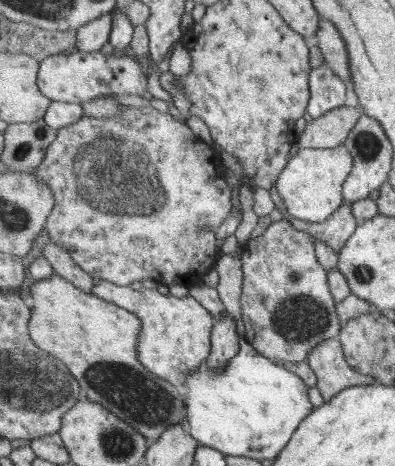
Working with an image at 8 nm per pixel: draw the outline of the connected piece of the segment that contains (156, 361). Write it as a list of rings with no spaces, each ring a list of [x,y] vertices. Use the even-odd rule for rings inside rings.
[[[101,281],[92,292],[111,302],[136,313],[143,321],[140,331],[140,362],[151,373],[182,388],[188,383],[188,373],[205,364],[212,352],[212,329],[217,318],[212,316],[196,298],[190,295],[177,298],[170,294],[160,294],[157,289],[134,290],[129,285],[116,285],[111,281]]]

